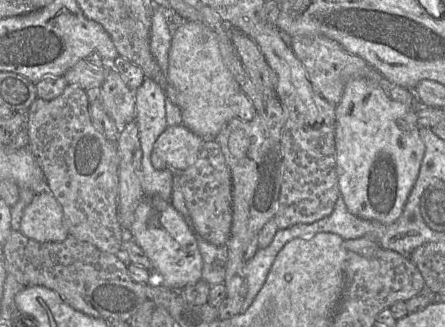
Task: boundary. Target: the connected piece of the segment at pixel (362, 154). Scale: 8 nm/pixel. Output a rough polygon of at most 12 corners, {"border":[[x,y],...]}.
{"border":[[363,78],[335,109],[340,195],[383,224],[425,153],[415,108]]}

